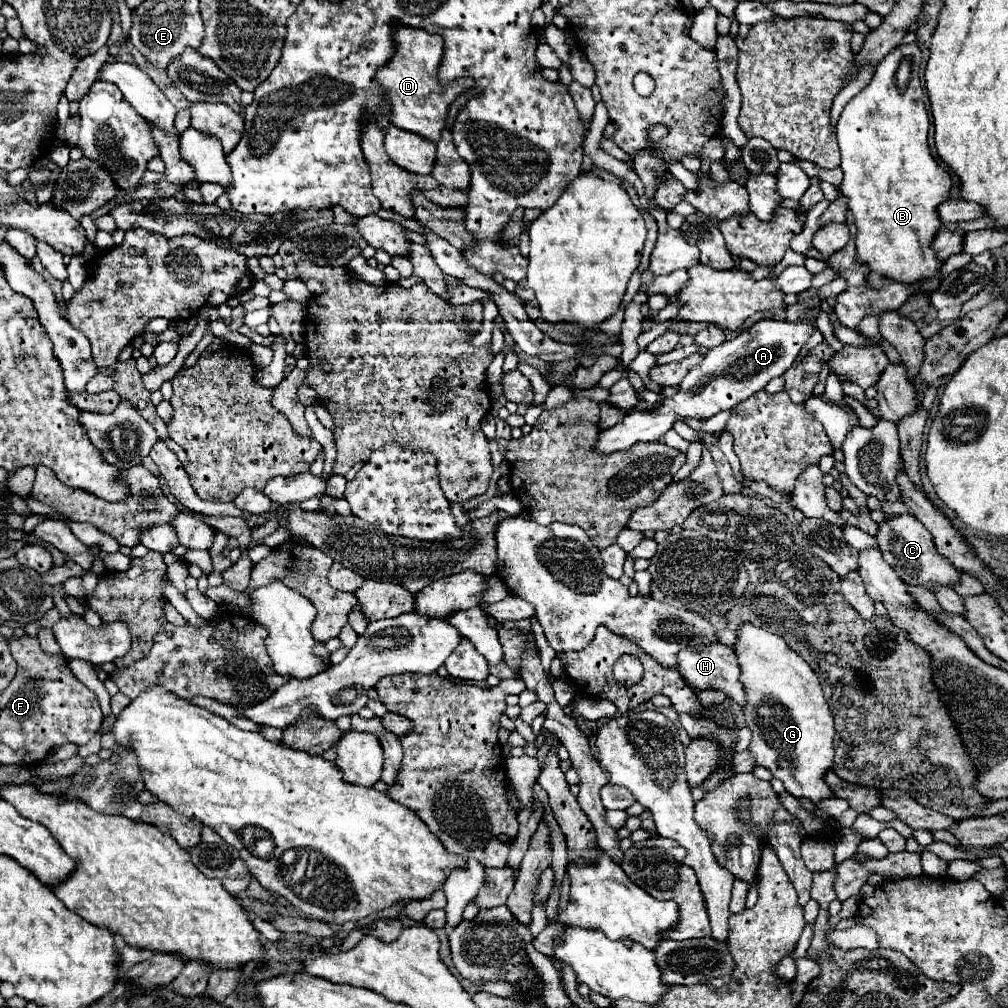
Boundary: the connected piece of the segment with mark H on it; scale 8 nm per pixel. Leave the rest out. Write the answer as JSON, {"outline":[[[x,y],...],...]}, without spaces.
{"outline":[[[709,643],[709,645],[689,645],[689,649],[681,649],[677,653],[677,669],[681,671],[681,677],[687,685],[695,689],[713,689],[723,691],[727,697],[737,701],[739,705],[745,705],[745,693],[743,685],[739,681],[739,665],[733,657],[733,649],[721,643]]]}

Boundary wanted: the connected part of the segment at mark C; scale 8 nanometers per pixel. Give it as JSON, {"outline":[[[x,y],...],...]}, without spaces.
{"outline":[[[911,513],[891,515],[883,523],[879,523],[879,531],[875,535],[879,549],[883,553],[883,559],[895,569],[895,573],[911,585],[923,585],[931,589],[931,583],[939,585],[953,585],[959,581],[959,571],[945,561],[945,557],[937,555],[931,533],[925,529],[925,525]]]}

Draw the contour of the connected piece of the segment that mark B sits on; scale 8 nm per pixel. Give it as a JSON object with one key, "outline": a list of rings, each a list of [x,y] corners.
{"outline":[[[917,41],[891,49],[891,53],[875,67],[867,87],[845,105],[837,123],[837,143],[841,149],[841,169],[845,175],[839,189],[849,199],[849,211],[855,217],[857,261],[867,263],[871,269],[867,281],[877,287],[883,275],[901,283],[931,279],[927,287],[919,289],[919,293],[929,295],[939,287],[937,271],[941,267],[941,261],[937,261],[937,255],[931,249],[931,241],[941,227],[935,209],[939,203],[949,199],[951,177],[943,167],[935,163],[929,151],[929,115],[925,109],[925,95],[919,79],[921,59],[921,47]]]}

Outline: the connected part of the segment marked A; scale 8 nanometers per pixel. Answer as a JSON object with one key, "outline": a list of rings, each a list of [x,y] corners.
{"outline":[[[761,319],[753,323],[753,327],[745,329],[731,343],[721,343],[719,347],[713,347],[705,355],[705,359],[687,373],[685,381],[679,385],[681,391],[675,397],[661,401],[661,405],[651,413],[635,411],[615,427],[605,429],[595,449],[599,453],[613,453],[619,449],[629,449],[637,441],[659,441],[673,427],[675,421],[685,421],[687,417],[709,419],[725,409],[739,405],[753,393],[761,391],[773,377],[781,377],[791,367],[799,349],[807,343],[813,331],[815,325],[809,321],[791,323],[777,319]]]}

